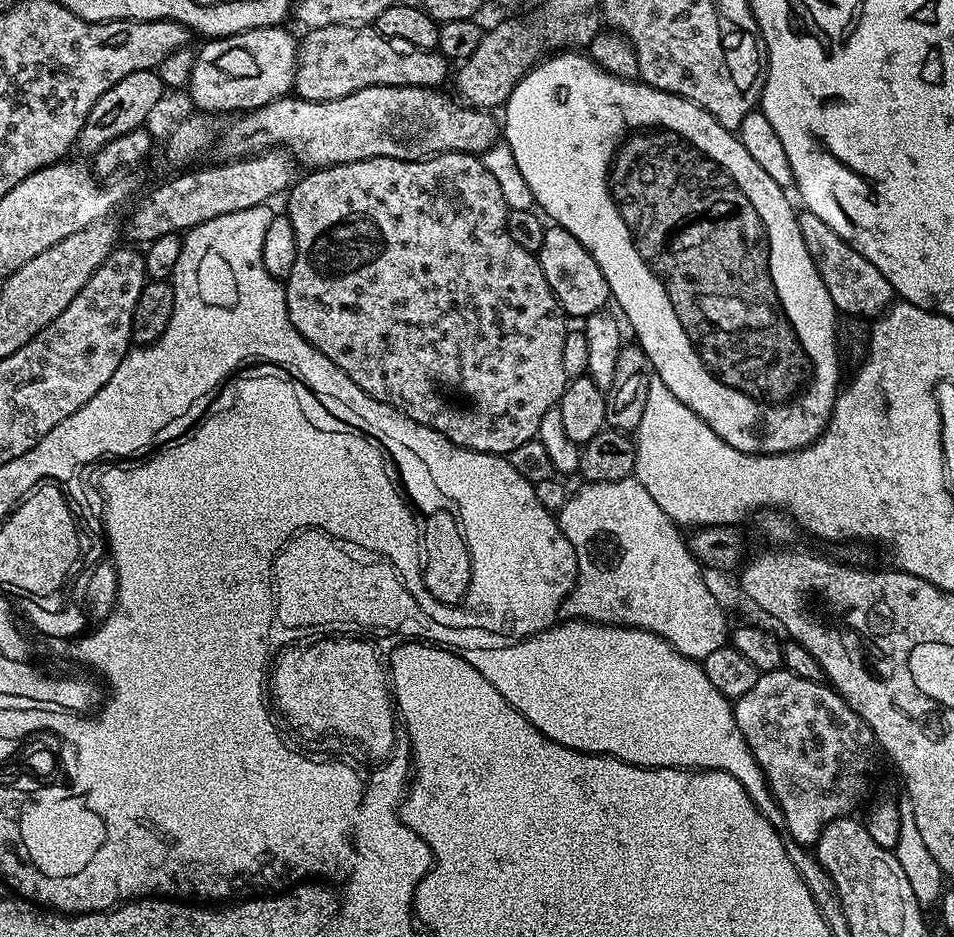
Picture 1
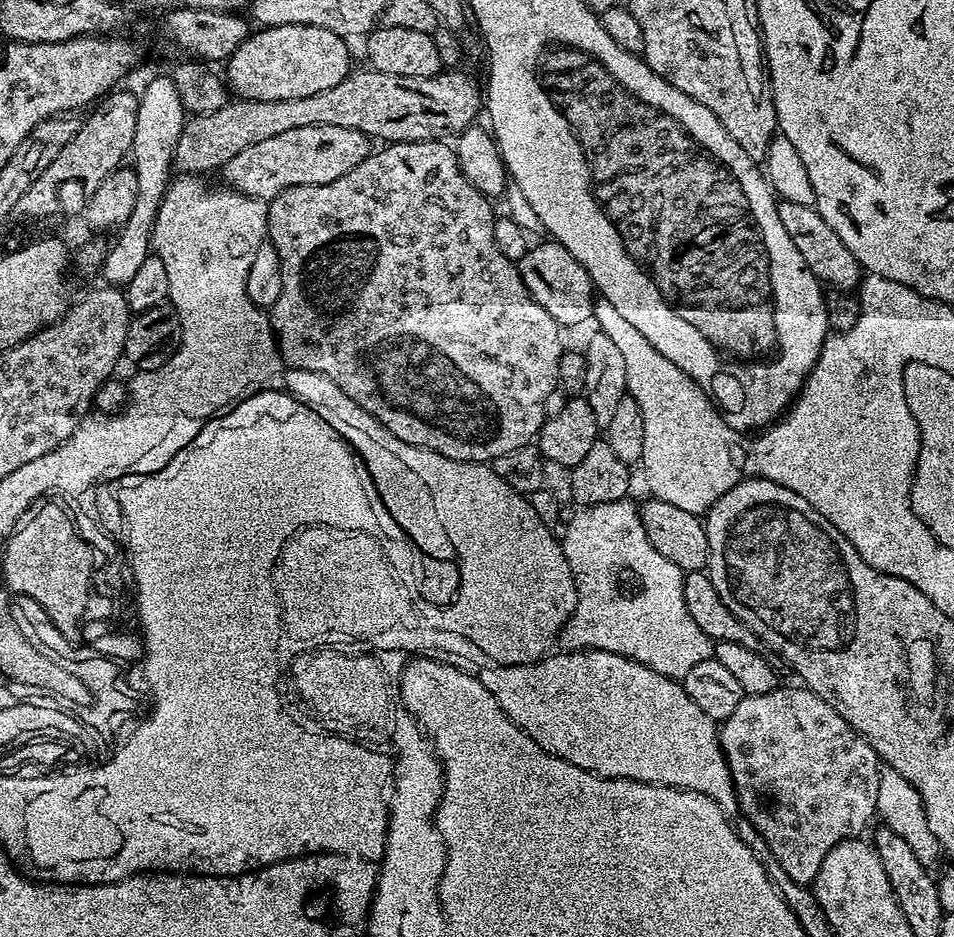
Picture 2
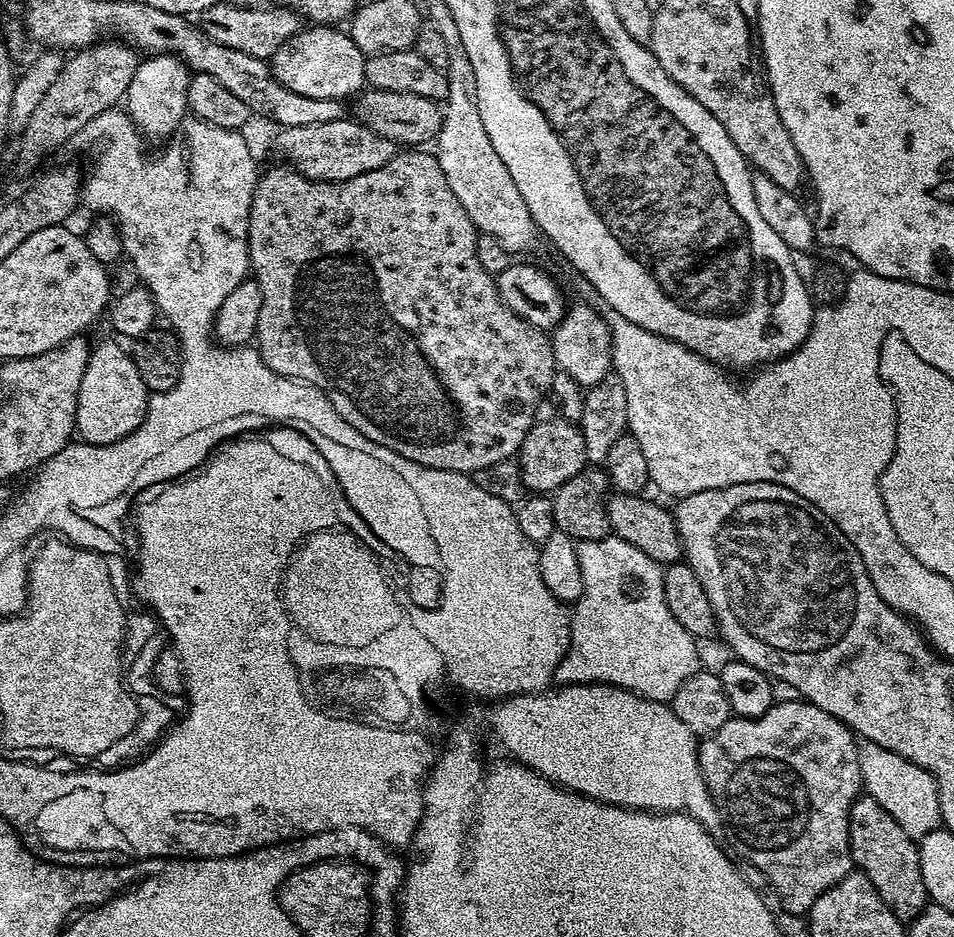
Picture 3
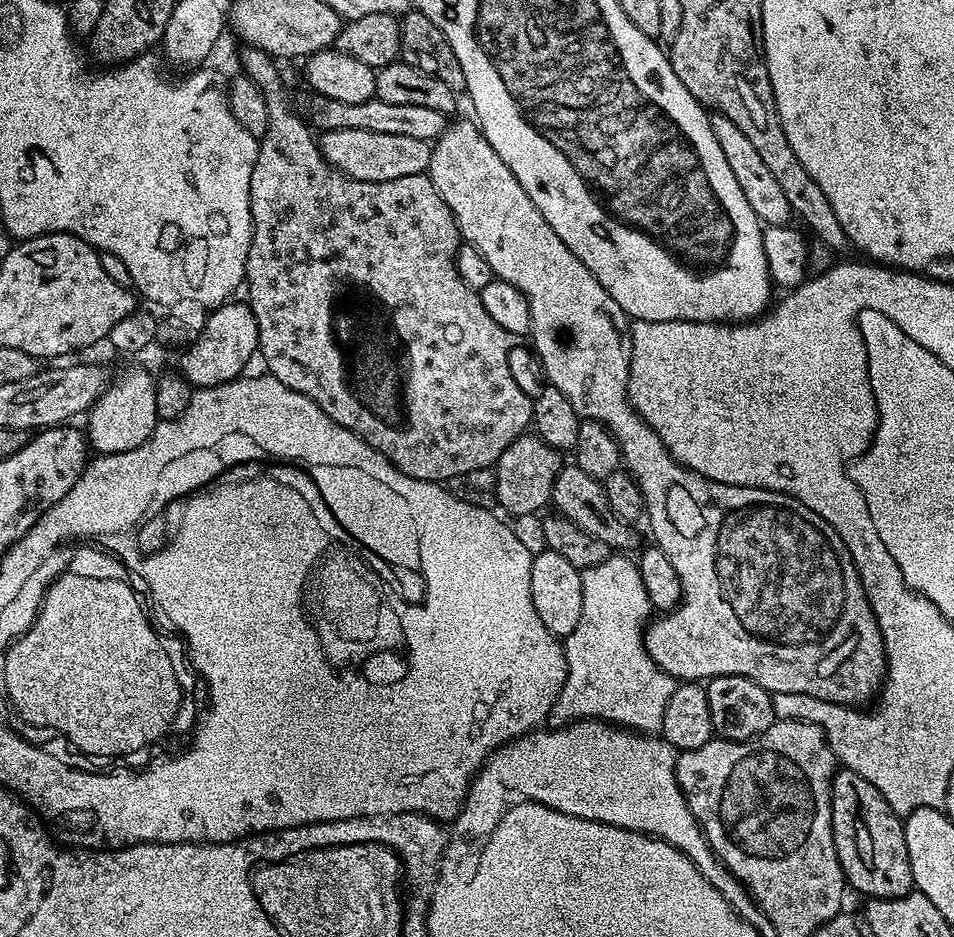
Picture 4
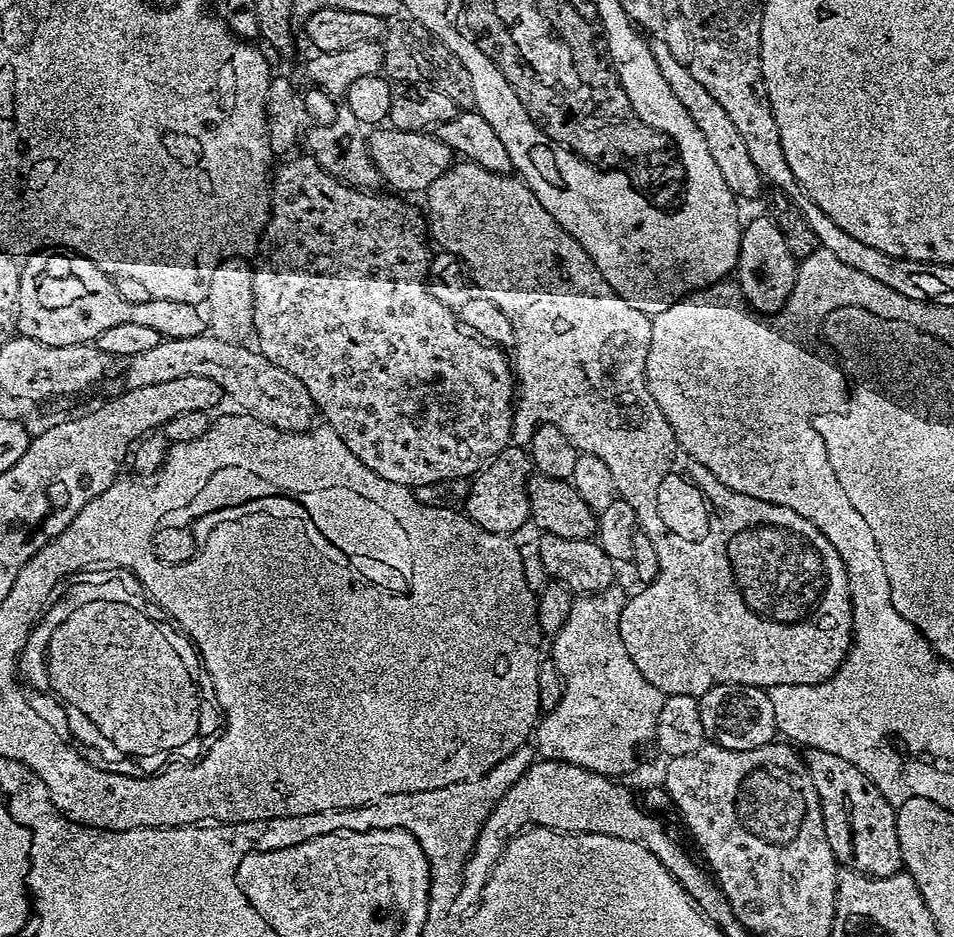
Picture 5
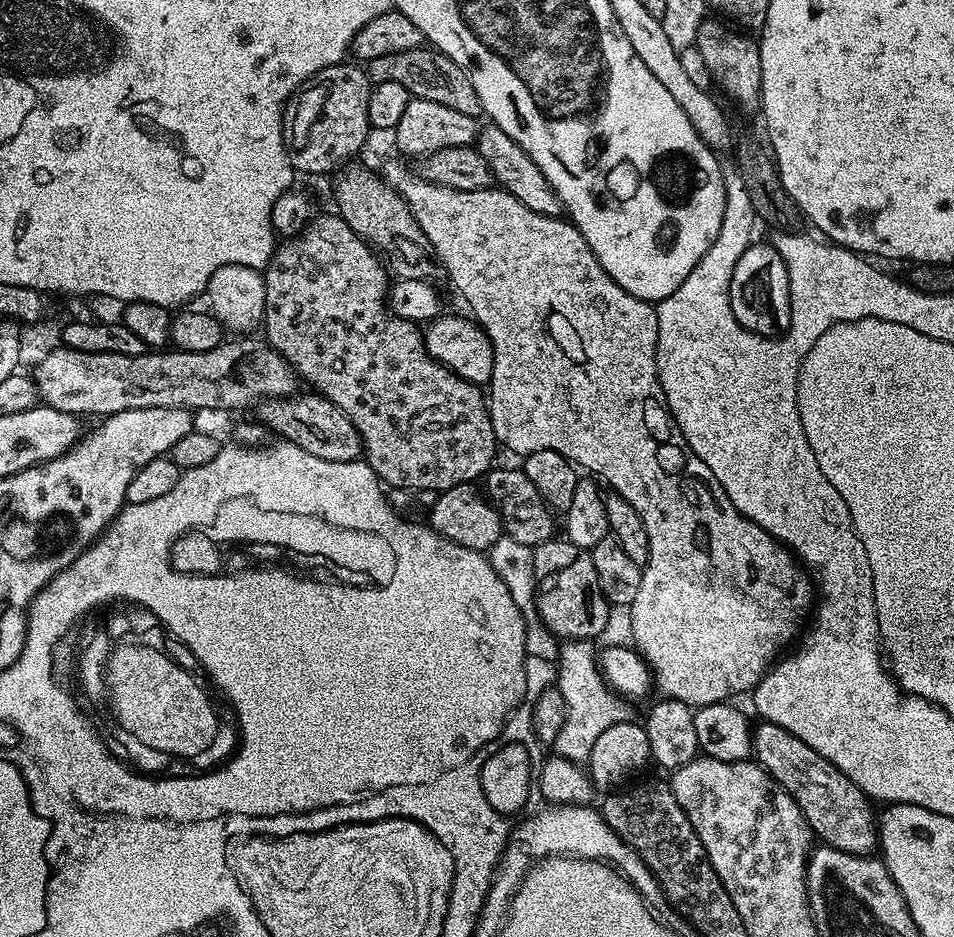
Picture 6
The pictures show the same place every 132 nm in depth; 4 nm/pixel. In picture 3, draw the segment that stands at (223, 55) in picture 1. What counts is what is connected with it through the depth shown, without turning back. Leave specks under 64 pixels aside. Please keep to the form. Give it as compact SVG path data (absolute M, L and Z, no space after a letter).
M308 26L290 37L271 57L270 63L278 82L282 82L286 90L294 90L294 94L347 101L365 87L365 59L364 52L354 46L347 31L336 26Z

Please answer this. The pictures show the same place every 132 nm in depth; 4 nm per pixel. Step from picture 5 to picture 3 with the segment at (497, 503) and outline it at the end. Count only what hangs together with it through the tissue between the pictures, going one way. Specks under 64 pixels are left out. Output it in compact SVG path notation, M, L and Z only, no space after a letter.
M563 418L555 419L541 419L533 424L518 453L522 482L525 489L532 494L551 494L555 492L566 482L570 482L570 478L574 478L574 474L581 472L588 464L586 438L582 438L579 423Z

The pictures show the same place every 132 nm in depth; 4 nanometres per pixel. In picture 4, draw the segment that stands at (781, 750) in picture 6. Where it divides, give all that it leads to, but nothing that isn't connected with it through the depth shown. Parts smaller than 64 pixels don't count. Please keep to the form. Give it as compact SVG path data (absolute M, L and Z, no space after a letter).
M841 767L832 778L834 850L847 885L869 899L900 898L914 890L910 854L906 854L904 821L890 810L886 798L850 769Z

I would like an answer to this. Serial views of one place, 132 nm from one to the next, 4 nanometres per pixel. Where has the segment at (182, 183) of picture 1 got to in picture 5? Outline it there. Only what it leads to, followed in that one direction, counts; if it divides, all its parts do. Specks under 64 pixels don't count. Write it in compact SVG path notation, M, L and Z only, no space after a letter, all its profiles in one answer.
M380 126L375 130L369 131L367 138L368 153L374 162L374 166L378 168L381 181L385 185L389 184L392 187L389 189L395 190L400 194L408 194L404 192L427 193L428 188L434 182L434 178L446 174L446 170L451 168L454 163L454 154L450 150L450 146L446 146L435 134L429 134L427 131L403 132L391 126Z

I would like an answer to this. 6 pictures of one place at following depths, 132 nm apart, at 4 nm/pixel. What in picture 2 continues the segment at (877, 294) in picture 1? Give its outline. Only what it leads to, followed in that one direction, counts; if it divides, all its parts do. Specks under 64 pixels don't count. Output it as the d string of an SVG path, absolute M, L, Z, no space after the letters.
M780 200L776 209L786 234L790 234L798 254L802 254L802 262L806 262L806 266L816 275L821 285L851 293L862 279L862 269L858 258L850 254L846 242L842 242L842 238L838 238L834 230L830 230L826 218L822 218L822 214L815 207L801 203Z

